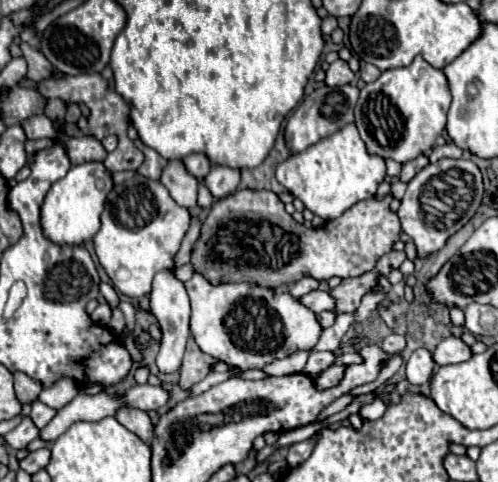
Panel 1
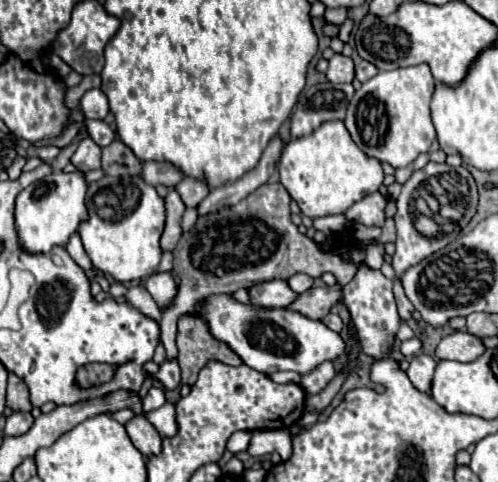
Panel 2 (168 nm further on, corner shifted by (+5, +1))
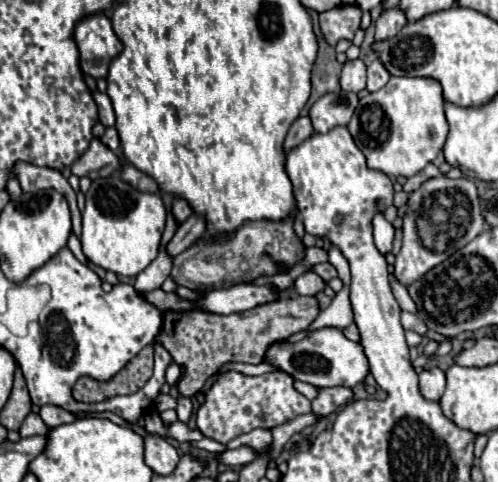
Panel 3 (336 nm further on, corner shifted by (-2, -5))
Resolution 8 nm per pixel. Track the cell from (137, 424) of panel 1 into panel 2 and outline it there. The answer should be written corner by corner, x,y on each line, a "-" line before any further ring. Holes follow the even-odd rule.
143,413
135,415
133,419
129,419
125,423
127,435
133,441
133,445
145,455
157,455
161,451
161,435
159,431
147,421
147,417

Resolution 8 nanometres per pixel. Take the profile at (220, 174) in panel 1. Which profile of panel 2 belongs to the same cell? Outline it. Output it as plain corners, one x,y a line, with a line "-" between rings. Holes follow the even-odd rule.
185,177
177,185
177,191
179,191
179,195
181,195
181,199
183,199
183,203
187,207
195,207
197,203
201,203
209,195
211,187
205,181
199,181
199,179
193,179
193,177

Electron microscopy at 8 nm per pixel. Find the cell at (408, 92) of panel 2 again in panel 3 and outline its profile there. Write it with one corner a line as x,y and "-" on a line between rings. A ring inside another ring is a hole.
390,77
380,91
360,99
348,131
370,169
382,171
388,177
412,177
438,157
446,141
448,121
444,115
442,87
434,79

